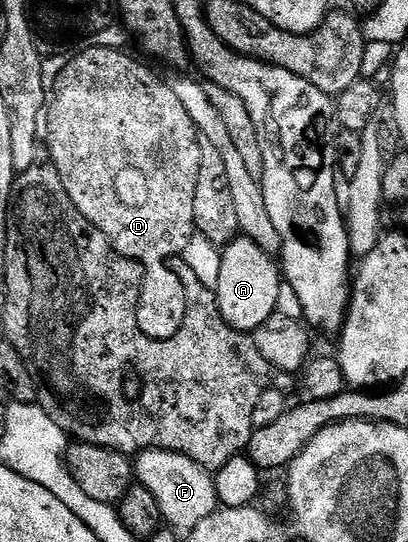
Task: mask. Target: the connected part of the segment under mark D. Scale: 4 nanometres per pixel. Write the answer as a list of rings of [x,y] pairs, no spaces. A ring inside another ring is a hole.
[[[89,47],[81,51],[61,71],[57,79],[57,88],[52,88],[51,98],[43,112],[43,143],[49,146],[48,158],[63,181],[63,189],[67,189],[67,197],[111,241],[111,245],[123,257],[133,259],[137,263],[146,265],[164,264],[167,259],[181,257],[188,242],[197,230],[195,225],[195,185],[199,185],[199,141],[197,140],[197,126],[187,117],[187,109],[175,97],[172,86],[164,83],[149,67],[144,67],[137,59],[116,51],[113,47]]]

